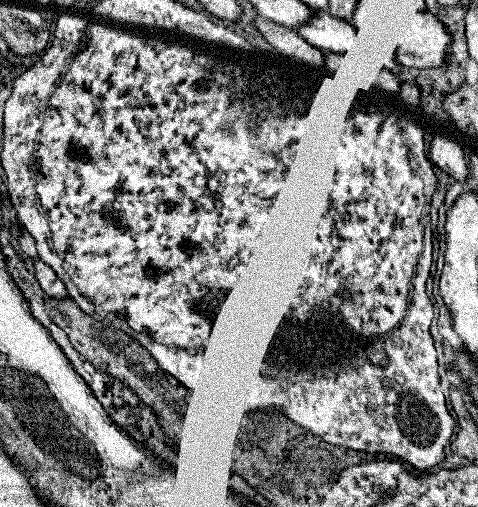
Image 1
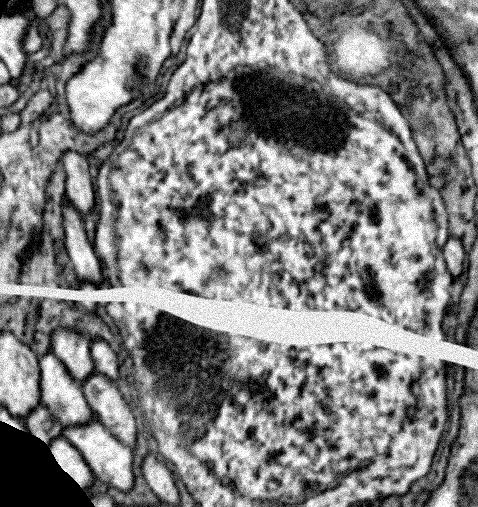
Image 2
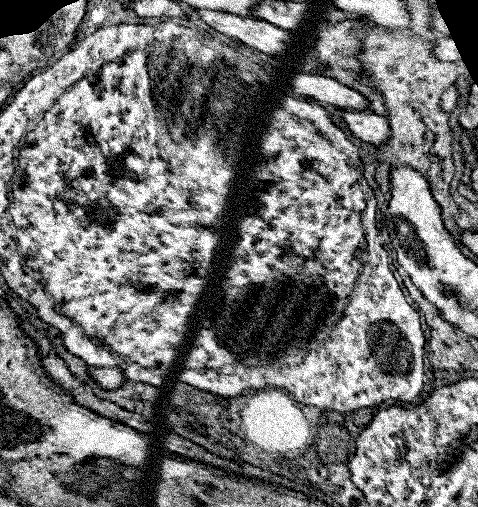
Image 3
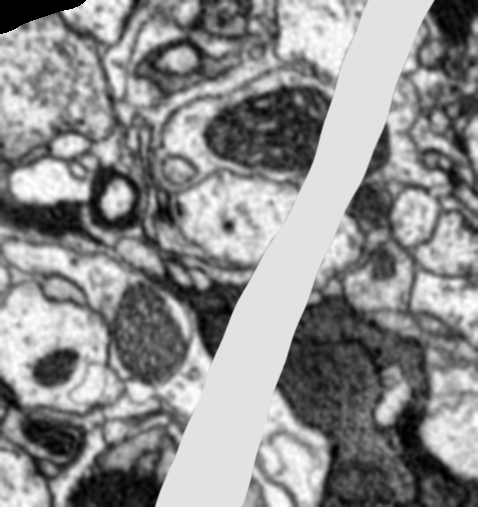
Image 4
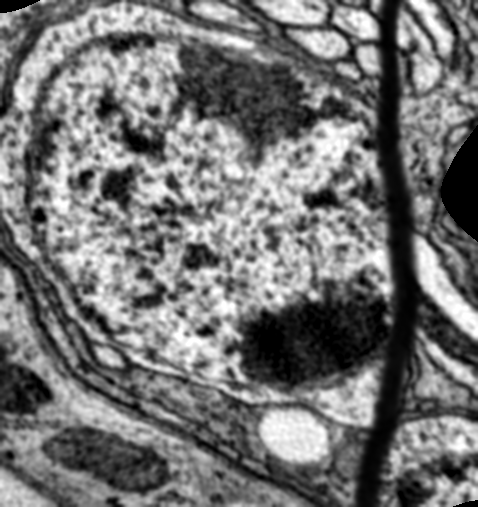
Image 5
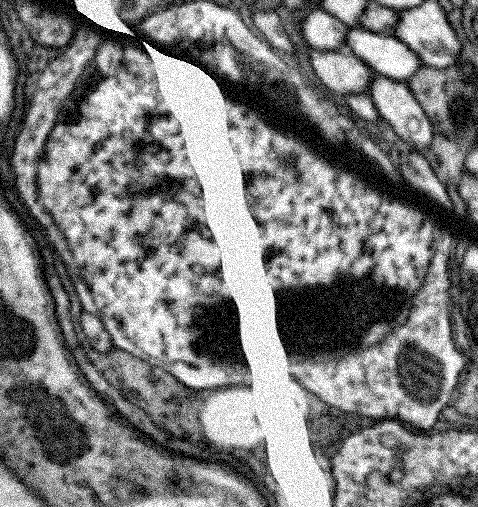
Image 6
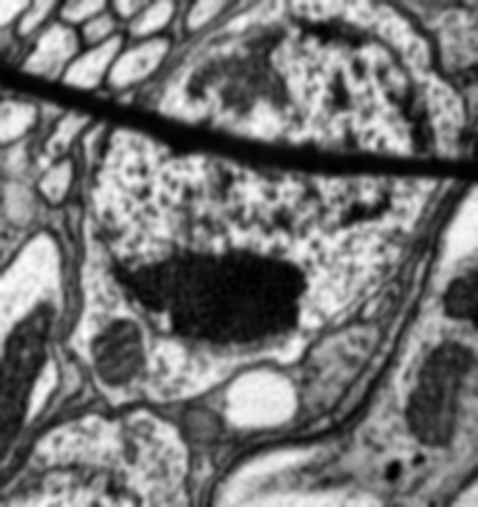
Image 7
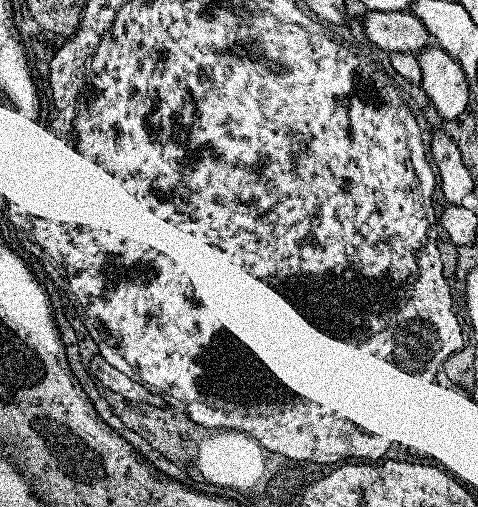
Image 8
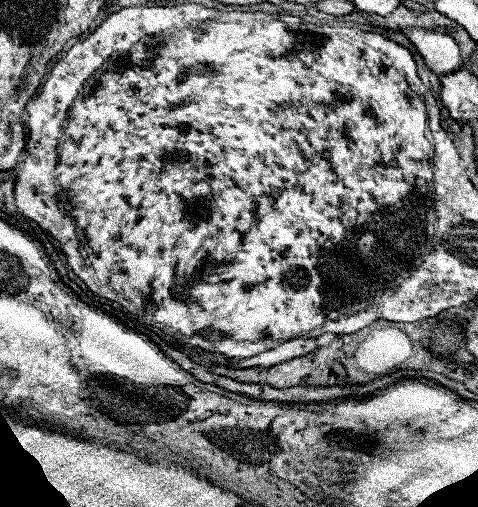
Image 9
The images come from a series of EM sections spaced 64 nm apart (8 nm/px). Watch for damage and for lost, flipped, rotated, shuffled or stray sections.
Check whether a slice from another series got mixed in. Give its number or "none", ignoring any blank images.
4

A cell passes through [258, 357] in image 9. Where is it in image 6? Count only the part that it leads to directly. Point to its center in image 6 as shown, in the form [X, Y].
[94, 330]

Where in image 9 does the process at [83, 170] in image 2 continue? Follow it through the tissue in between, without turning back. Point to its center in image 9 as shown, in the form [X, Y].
[466, 96]

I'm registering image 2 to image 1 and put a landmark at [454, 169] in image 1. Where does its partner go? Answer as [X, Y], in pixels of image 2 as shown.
[81, 178]

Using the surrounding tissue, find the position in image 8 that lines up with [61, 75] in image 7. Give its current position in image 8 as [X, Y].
[465, 16]

